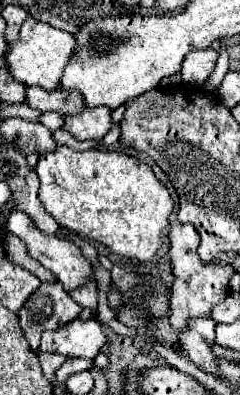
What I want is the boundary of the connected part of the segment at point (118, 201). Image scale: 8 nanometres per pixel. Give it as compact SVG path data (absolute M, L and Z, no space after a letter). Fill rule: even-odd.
M59 145L55 151L39 157L35 165L39 175L39 199L43 209L61 225L77 235L95 239L109 247L117 255L135 257L139 261L151 261L155 253L161 249L169 231L169 215L173 213L173 201L167 187L155 177L153 169L139 161L133 155L107 151L107 149L89 149L89 151L73 151L67 145Z

